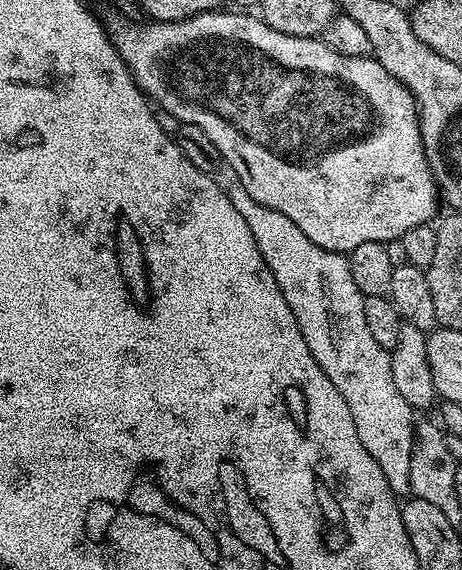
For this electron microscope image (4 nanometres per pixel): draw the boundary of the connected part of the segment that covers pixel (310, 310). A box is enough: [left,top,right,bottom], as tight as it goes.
[227,181,415,497]

